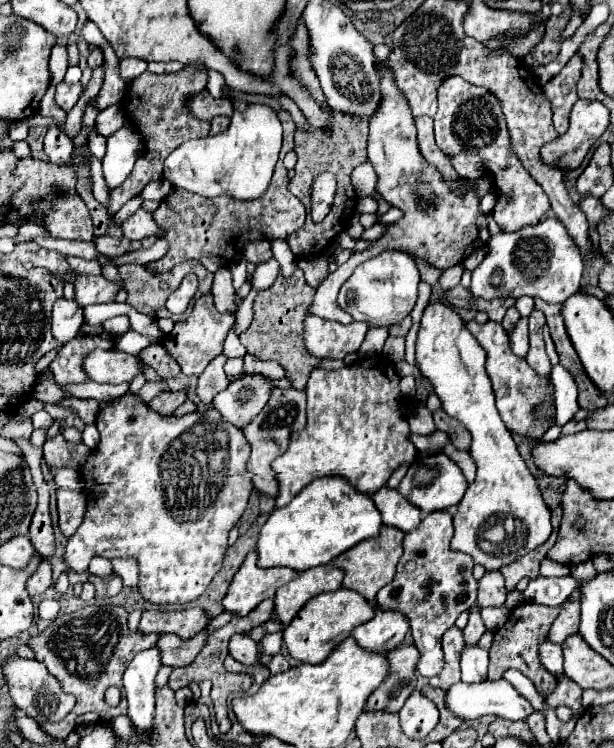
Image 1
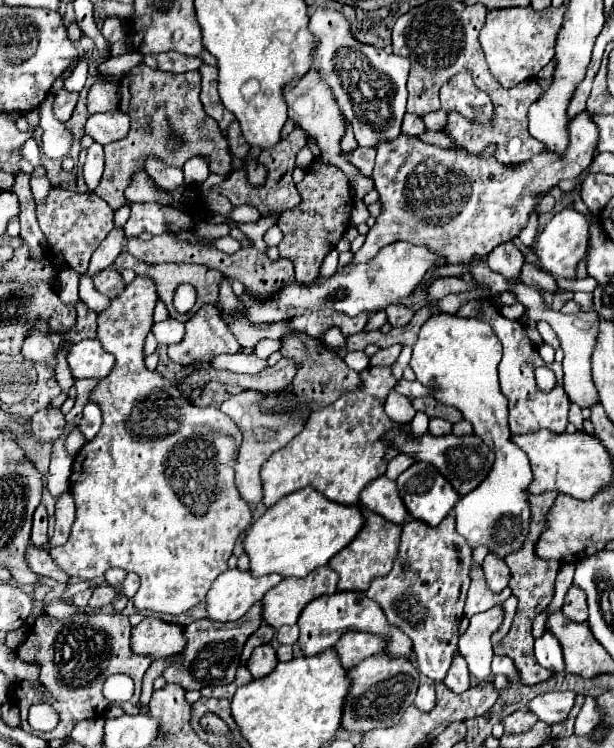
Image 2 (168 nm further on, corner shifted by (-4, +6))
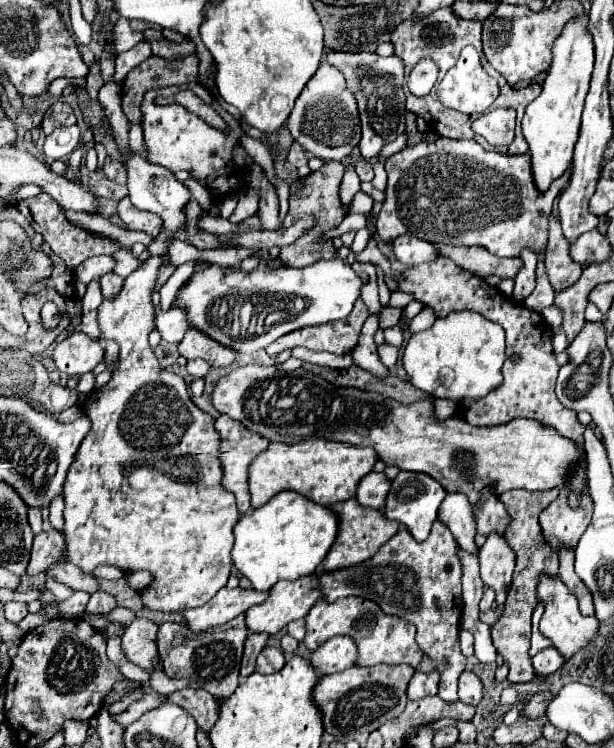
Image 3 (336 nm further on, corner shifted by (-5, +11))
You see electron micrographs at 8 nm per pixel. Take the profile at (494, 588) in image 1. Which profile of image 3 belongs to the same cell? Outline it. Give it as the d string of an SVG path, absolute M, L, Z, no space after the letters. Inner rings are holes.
M491 533L485 545L479 549L479 563L481 563L483 583L495 591L497 603L503 605L515 569L515 553L507 545L505 537Z

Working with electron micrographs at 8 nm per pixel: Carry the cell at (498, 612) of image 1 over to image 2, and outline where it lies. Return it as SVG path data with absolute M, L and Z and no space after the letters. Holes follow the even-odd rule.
M496 606L492 610L474 614L470 618L468 632L460 636L460 654L464 656L468 670L478 680L486 680L490 676L490 662L492 662L492 632L502 624L502 608Z

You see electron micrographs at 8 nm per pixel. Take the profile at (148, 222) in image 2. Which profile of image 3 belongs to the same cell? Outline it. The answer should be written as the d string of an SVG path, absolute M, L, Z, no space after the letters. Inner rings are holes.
M123 197L117 205L117 215L121 217L121 221L127 225L127 229L135 229L135 231L145 231L147 235L155 237L161 229L161 217L147 213L147 211L139 211L137 207L133 207L133 203L129 201L129 197Z

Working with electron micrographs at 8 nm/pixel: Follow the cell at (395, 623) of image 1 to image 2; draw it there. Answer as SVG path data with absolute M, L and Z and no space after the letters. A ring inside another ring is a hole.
M346 632L334 646L340 664L350 670L368 656L380 654L384 650L384 640L364 632Z

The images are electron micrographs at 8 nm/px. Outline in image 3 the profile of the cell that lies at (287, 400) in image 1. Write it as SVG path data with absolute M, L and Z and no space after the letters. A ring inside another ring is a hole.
M219 415L215 421L217 431L221 433L221 465L223 465L223 485L237 497L237 509L239 513L247 513L251 509L251 497L249 497L249 465L253 457L257 457L261 451L267 449L269 439L261 437L259 433L249 433L241 421L233 421L231 417Z

